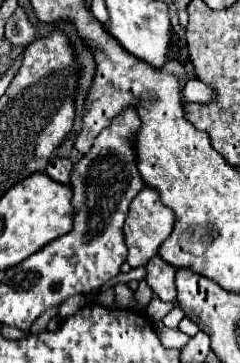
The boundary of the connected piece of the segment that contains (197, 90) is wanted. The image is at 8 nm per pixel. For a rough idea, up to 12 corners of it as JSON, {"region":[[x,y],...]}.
{"region":[[189,79],[183,97],[189,103],[209,103],[215,89],[199,79]]}

